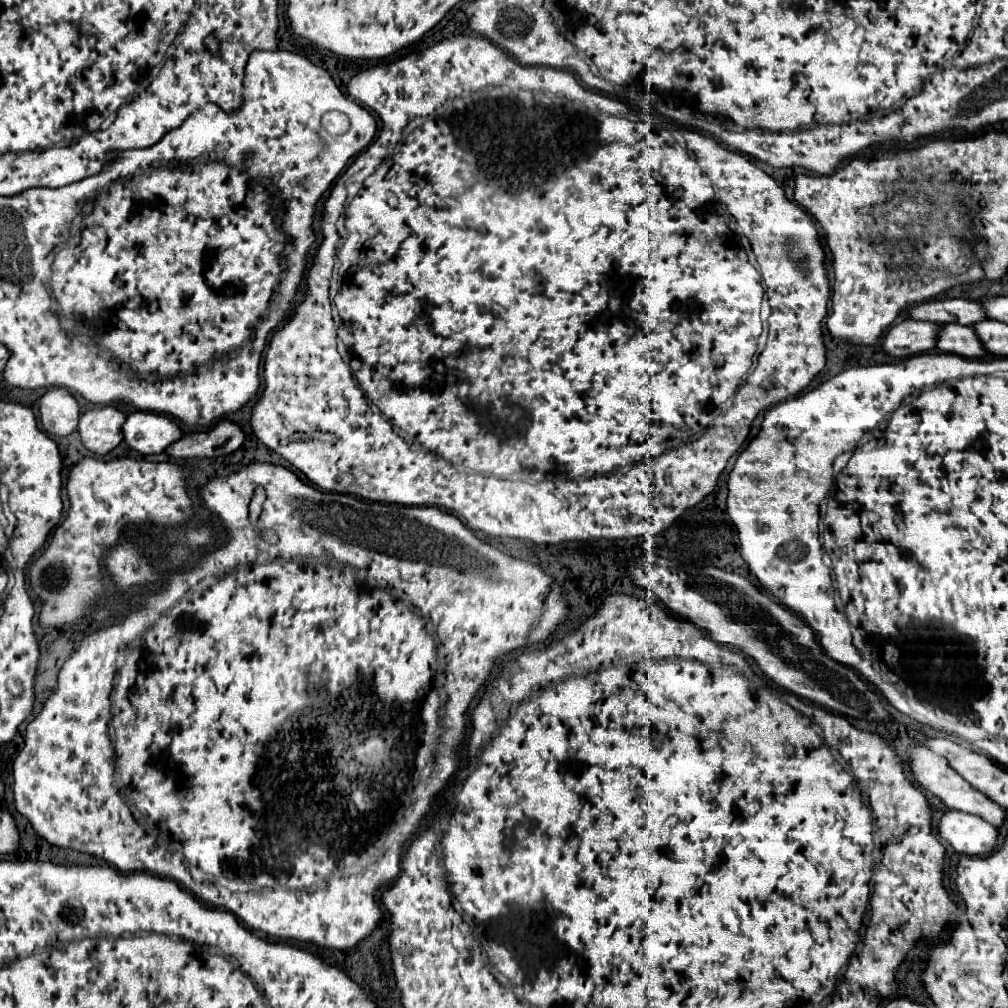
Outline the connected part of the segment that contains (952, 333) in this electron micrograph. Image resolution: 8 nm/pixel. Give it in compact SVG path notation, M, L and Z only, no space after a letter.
M943 325L943 331L937 339L937 347L945 353L955 353L969 359L989 357L981 339L975 335L975 329L963 325Z

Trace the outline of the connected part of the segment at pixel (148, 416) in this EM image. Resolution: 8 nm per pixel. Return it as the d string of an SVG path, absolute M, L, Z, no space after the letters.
M133 411L123 425L123 435L131 449L143 455L153 455L163 453L171 443L179 441L183 437L183 431L169 415Z

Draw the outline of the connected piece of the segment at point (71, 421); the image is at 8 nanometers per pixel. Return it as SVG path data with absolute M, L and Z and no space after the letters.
M51 389L39 401L41 425L51 435L69 435L79 423L79 405L69 391Z

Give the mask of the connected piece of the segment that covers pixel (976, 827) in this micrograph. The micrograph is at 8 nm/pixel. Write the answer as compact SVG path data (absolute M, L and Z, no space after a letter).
M947 811L939 821L939 833L959 855L989 855L999 843L997 827L963 811Z

